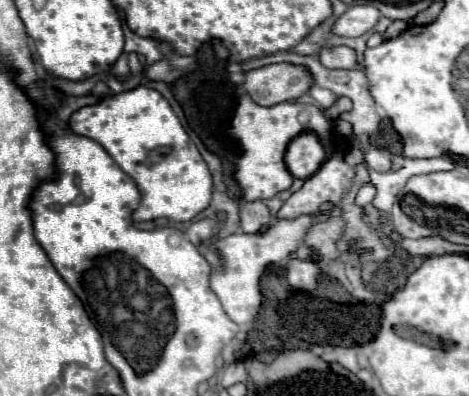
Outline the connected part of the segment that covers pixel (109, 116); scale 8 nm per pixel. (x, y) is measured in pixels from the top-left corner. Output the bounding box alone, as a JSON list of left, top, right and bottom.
[69,85,213,221]

